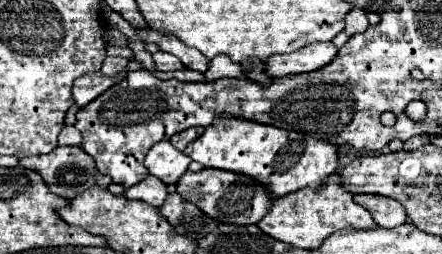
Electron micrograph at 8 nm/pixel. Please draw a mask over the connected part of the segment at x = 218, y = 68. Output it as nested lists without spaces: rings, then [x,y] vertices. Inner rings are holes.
[[[217,55],[217,57],[213,57],[213,61],[205,73],[205,79],[215,81],[221,77],[241,77],[241,75],[243,75],[243,69],[239,63],[233,63],[227,55]]]

